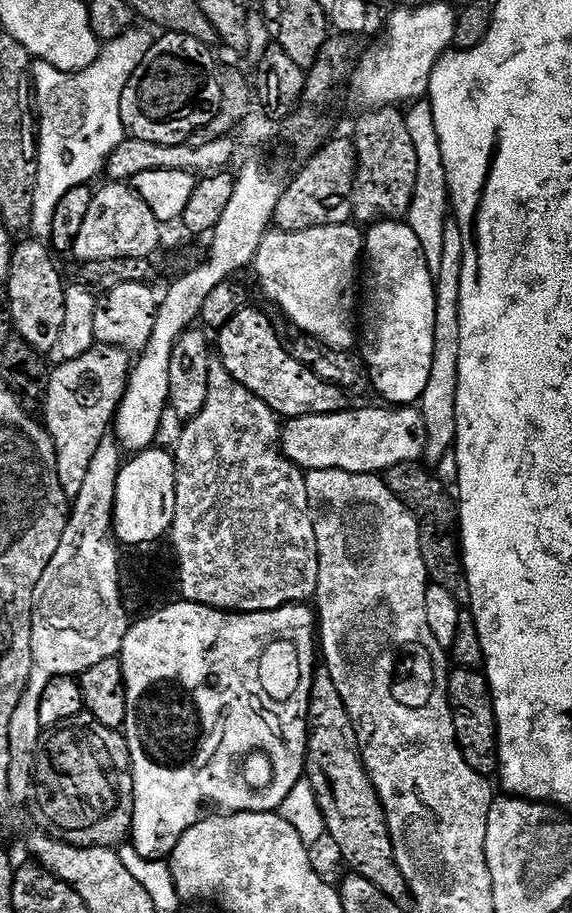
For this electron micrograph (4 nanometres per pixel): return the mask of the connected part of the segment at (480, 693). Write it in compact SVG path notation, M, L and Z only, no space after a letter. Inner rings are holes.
M453 667L448 674L448 705L452 711L456 743L460 745L466 762L478 774L495 777L498 772L496 711L487 675L474 668Z

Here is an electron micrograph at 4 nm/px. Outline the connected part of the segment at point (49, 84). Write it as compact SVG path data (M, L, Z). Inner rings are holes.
M139 30L122 34L122 38L107 41L101 47L100 56L92 65L81 72L63 72L50 62L36 60L32 66L32 83L34 85L34 108L38 113L38 178L34 186L34 206L32 207L31 235L37 241L48 242L52 238L54 226L54 209L69 190L83 184L91 185L96 175L105 171L108 157L116 147L126 139L124 123L120 107L122 106L122 90L126 90L126 82L138 70L140 63L148 56L150 36Z

